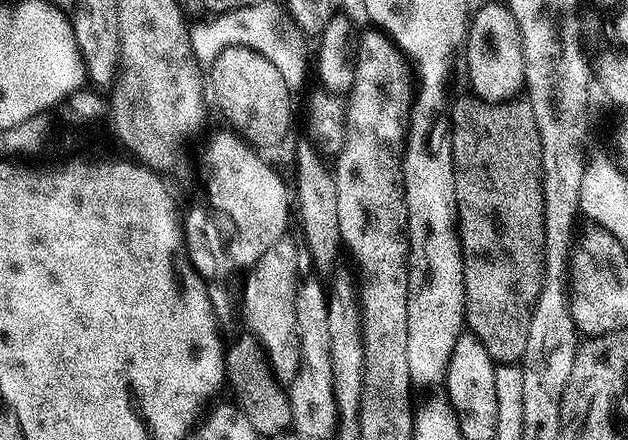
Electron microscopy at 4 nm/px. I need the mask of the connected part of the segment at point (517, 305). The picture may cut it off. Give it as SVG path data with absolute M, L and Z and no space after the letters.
M467 95L450 108L450 155L454 166L456 223L464 263L464 323L467 331L476 336L482 346L486 346L486 354L490 354L497 365L514 364L524 356L526 334L530 334L530 318L534 314L534 306L544 281L540 131L534 122L532 105L527 99L513 98L490 104L478 102L475 95Z

